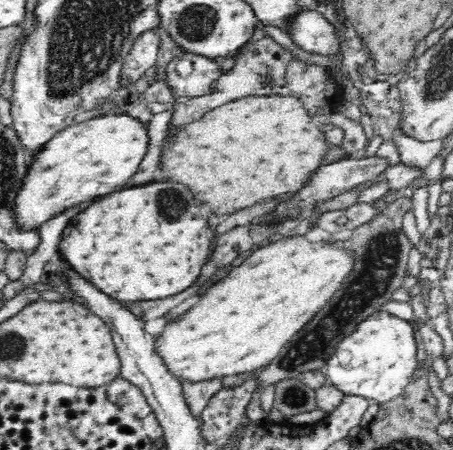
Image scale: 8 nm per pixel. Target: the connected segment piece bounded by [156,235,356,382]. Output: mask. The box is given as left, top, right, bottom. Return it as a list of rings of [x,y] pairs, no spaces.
[[[290,236],[283,237],[278,241],[270,240],[262,245],[255,247],[255,250],[251,252],[251,255],[237,268],[229,268],[226,277],[218,280],[218,284],[214,284],[214,288],[210,288],[206,292],[206,296],[202,298],[202,302],[198,306],[194,306],[188,316],[184,316],[184,320],[180,318],[178,324],[166,324],[168,328],[164,330],[164,334],[156,338],[156,346],[158,353],[164,357],[168,369],[183,382],[184,379],[190,379],[190,381],[198,382],[199,380],[208,380],[216,377],[224,377],[233,374],[242,374],[244,372],[252,372],[256,368],[262,366],[266,367],[270,364],[271,360],[274,360],[279,355],[281,347],[283,347],[294,334],[298,334],[320,310],[324,309],[324,306],[332,300],[332,296],[338,292],[338,288],[342,286],[342,282],[356,270],[356,252],[349,250],[346,245],[342,244],[339,240],[320,240],[319,243],[312,243],[306,236]]]

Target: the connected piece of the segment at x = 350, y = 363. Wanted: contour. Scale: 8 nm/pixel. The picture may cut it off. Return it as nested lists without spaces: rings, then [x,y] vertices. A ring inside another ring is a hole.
[[[376,310],[338,343],[319,373],[324,382],[334,385],[345,395],[375,400],[379,404],[393,400],[402,394],[417,369],[414,333],[412,321]]]

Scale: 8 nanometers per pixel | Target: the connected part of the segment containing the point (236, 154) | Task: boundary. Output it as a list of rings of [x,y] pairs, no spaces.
[[[296,95],[245,96],[210,110],[201,120],[183,128],[186,130],[178,134],[178,142],[166,154],[164,176],[190,186],[200,200],[212,204],[211,211],[224,217],[246,206],[301,190],[310,174],[324,164],[332,148],[326,140],[328,128],[320,126],[318,118],[309,114],[308,107]]]

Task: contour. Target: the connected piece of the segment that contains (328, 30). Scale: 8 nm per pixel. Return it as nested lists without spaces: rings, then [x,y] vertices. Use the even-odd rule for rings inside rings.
[[[317,11],[298,14],[290,24],[288,36],[308,53],[334,56],[343,48],[336,25]]]

